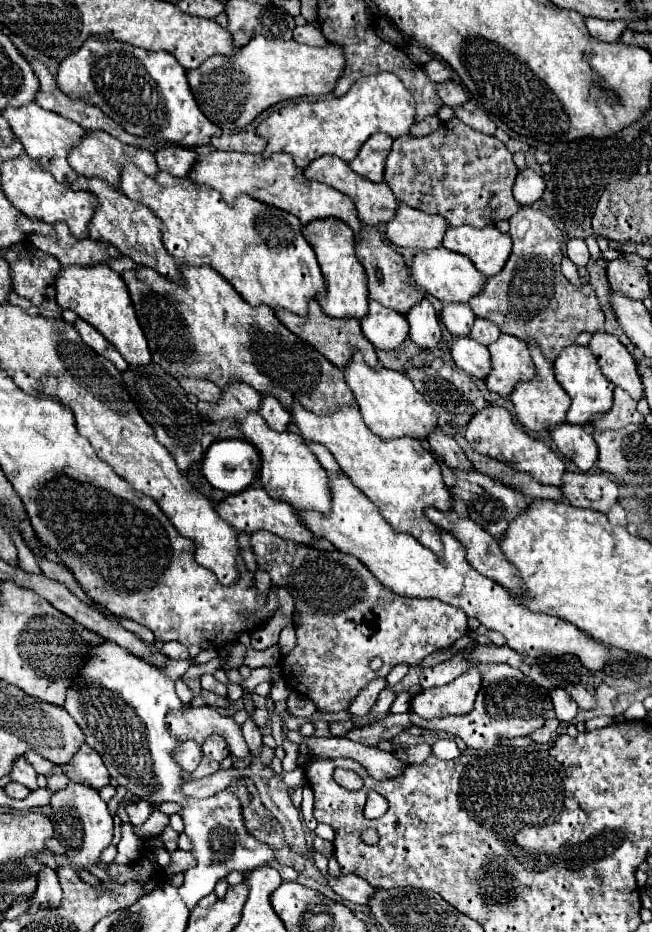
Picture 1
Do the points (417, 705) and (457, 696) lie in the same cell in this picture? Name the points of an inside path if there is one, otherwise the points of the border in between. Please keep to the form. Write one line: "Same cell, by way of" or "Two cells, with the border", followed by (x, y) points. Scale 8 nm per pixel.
Same cell, by way of (435, 708), (442, 697)

